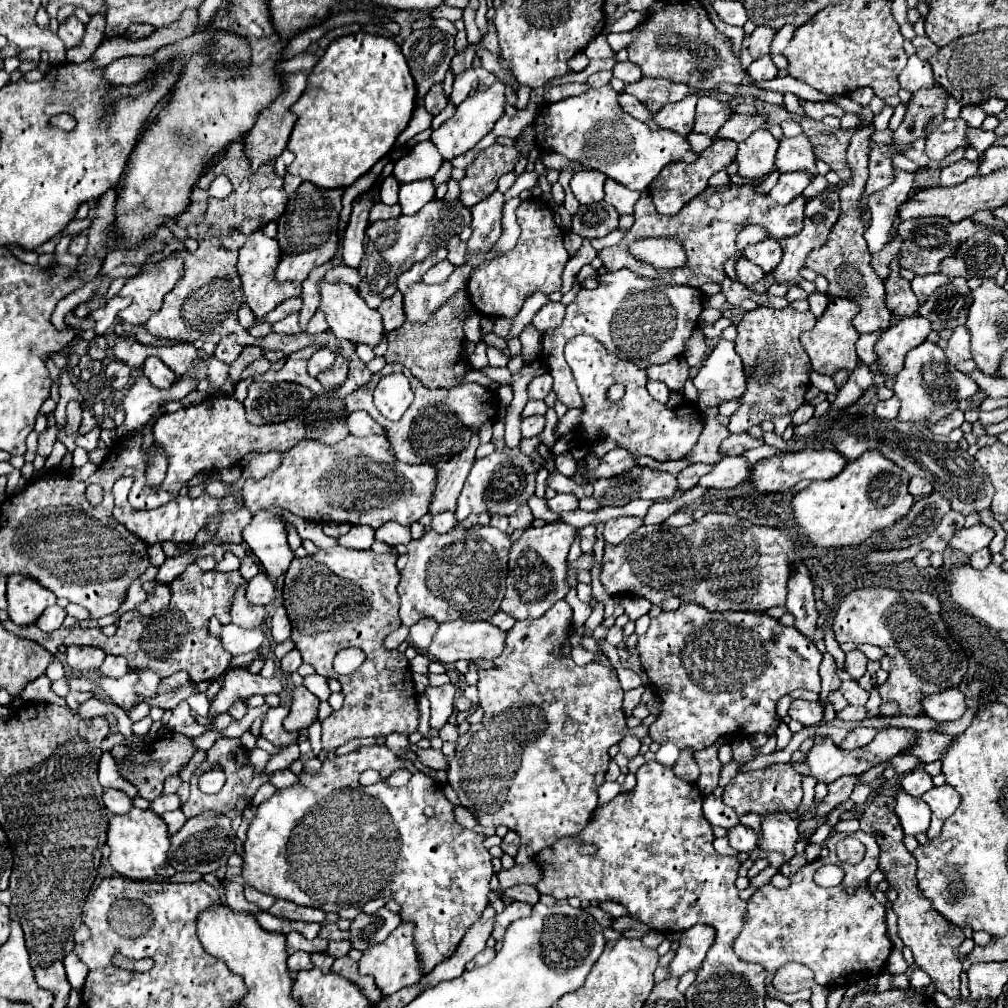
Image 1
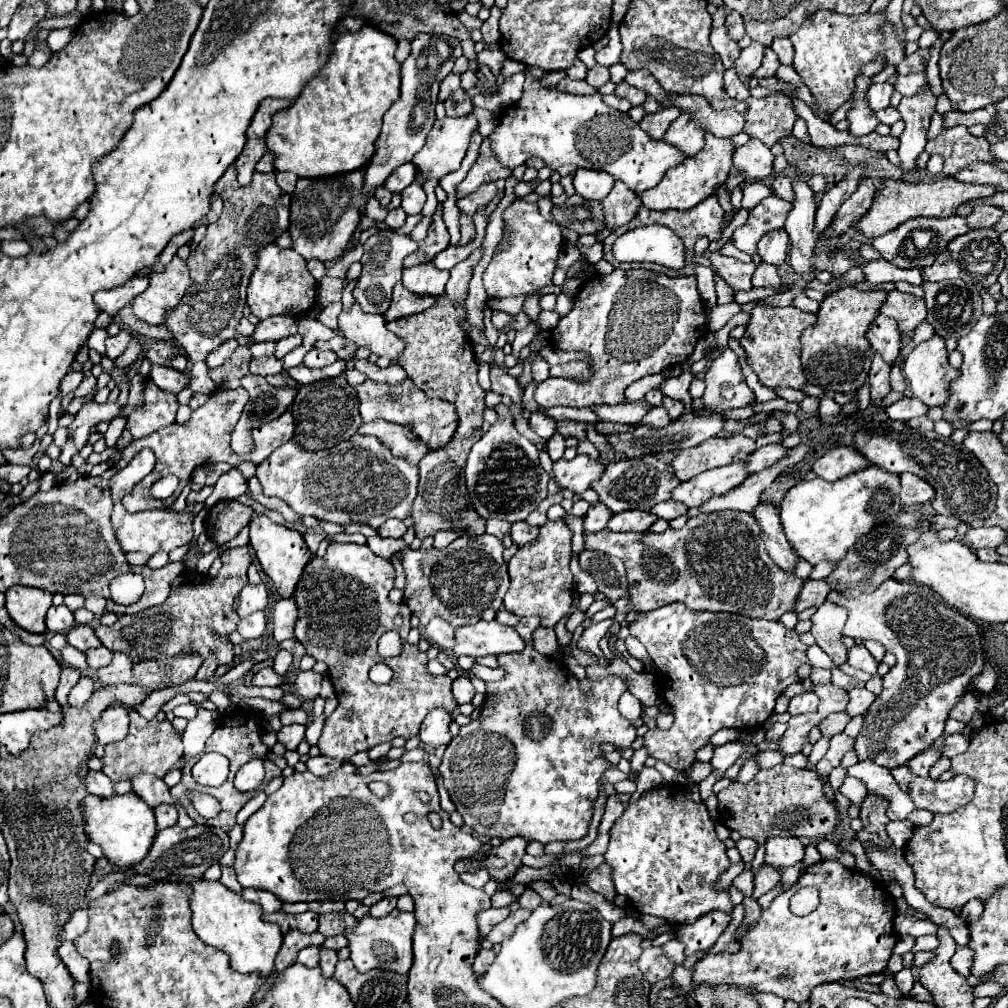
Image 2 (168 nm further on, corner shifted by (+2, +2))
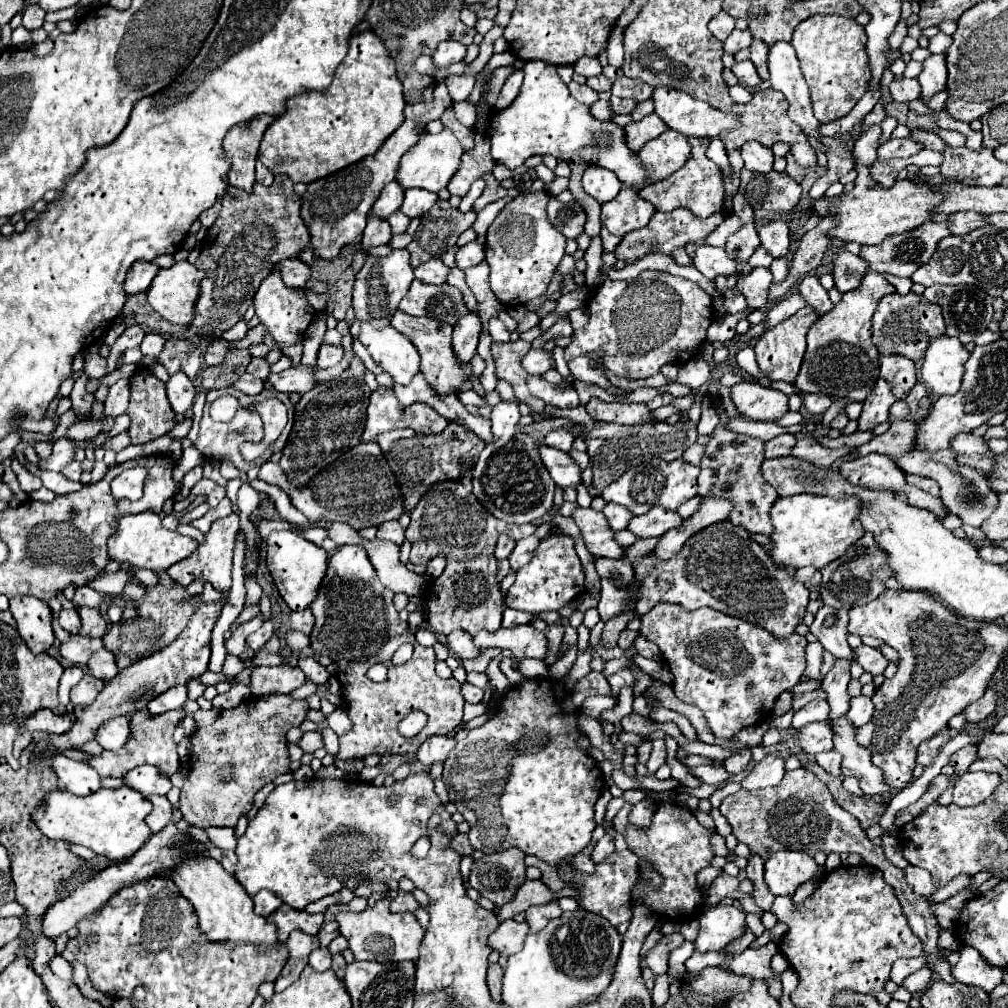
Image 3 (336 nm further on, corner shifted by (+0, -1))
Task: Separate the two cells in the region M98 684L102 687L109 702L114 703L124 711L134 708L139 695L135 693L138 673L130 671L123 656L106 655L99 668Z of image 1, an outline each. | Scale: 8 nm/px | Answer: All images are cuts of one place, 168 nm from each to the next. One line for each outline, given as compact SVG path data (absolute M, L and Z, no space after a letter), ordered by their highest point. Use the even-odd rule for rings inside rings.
M106 655L105 661L99 668L99 676L118 679L130 672L129 665L123 656Z
M130 671L118 679L97 676L98 684L102 687L109 702L114 703L124 711L134 708L139 695L135 693L135 686L138 682L138 673Z

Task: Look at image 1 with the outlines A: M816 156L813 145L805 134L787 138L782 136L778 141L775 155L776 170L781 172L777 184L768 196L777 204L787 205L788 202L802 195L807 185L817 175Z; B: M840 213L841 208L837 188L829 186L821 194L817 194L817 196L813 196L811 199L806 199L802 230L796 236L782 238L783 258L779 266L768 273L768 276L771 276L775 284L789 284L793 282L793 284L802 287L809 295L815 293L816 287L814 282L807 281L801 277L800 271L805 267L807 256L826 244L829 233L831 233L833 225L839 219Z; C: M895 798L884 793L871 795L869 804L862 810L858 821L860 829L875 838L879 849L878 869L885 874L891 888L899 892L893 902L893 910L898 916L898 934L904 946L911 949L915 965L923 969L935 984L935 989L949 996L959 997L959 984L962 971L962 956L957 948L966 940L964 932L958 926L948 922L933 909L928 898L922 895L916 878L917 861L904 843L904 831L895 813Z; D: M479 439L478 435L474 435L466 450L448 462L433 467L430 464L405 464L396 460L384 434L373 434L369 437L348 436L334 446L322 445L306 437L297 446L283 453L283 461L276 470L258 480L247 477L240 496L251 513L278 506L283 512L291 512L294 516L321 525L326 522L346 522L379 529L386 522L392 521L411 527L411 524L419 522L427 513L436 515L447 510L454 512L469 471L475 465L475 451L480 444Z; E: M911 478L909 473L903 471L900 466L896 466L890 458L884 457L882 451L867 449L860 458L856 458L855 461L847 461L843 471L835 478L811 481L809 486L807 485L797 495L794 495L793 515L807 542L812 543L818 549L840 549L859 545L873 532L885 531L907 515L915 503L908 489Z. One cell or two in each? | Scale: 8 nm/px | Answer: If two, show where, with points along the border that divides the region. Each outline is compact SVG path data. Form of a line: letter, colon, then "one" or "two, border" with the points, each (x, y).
A: two, border (781, 173), (803, 170), (809, 172), (812, 176)
B: one
C: one
D: two, border (436, 467), (436, 485), (428, 506), (429, 512)
E: one

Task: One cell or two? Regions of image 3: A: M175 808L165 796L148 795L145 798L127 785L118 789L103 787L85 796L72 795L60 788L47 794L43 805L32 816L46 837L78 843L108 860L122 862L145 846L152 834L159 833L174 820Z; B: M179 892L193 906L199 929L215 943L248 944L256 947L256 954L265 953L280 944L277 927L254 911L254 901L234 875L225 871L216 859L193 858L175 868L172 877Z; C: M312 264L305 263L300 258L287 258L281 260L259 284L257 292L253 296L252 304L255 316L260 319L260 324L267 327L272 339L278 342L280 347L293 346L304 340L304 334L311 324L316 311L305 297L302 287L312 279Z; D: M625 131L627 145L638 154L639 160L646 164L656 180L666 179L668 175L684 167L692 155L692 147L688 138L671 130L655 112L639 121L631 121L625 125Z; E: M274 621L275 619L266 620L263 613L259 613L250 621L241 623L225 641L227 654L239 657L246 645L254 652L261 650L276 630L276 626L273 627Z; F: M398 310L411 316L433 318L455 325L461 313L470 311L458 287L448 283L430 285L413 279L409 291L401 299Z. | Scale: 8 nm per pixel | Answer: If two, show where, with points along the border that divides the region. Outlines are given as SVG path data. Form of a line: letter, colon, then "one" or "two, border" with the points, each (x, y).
A: two, border (146, 797), (152, 805), (152, 809), (145, 821), (152, 833)
B: one
C: two, border (277, 267), (282, 280), (287, 285), (298, 285), (301, 288)
D: two, border (669, 128), (655, 138), (651, 138), (638, 153)
E: two, border (266, 620), (245, 639), (246, 644)
F: one

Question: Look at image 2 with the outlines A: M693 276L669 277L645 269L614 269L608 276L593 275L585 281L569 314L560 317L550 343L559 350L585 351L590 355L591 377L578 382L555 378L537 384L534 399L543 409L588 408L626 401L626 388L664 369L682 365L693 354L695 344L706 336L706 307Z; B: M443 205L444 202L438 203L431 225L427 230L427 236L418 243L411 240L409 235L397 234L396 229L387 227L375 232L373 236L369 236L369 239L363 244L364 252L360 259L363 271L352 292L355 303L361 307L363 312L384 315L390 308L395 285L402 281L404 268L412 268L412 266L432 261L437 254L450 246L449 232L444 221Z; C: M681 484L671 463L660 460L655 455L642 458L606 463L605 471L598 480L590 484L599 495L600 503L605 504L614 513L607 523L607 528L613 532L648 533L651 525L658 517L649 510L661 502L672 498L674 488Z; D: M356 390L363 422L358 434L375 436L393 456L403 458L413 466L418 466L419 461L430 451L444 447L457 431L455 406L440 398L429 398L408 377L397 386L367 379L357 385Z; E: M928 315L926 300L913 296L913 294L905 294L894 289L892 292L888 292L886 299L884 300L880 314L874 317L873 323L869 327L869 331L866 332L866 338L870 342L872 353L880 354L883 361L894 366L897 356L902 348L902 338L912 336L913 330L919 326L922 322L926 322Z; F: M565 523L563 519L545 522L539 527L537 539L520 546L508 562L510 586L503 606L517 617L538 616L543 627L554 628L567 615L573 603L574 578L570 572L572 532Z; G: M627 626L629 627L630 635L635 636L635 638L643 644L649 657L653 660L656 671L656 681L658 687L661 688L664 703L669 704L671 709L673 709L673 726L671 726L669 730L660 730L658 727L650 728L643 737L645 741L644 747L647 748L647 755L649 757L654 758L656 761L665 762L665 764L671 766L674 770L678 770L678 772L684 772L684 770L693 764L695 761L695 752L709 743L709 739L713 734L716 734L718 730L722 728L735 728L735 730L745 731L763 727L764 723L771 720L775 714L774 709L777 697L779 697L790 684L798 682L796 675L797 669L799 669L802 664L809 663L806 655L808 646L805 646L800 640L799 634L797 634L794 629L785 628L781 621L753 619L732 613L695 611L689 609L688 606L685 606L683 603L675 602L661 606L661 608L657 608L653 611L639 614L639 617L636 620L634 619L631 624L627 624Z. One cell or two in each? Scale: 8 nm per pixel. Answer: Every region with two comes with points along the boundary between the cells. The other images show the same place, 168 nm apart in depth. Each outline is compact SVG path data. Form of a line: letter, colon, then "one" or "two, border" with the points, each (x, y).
A: one
B: two, border (418, 243), (417, 249), (403, 260), (404, 267)
C: two, border (648, 511), (636, 508), (614, 514)
D: two, border (363, 423), (380, 418), (406, 425), (430, 450)
E: two, border (880, 313), (887, 315), (896, 323), (898, 332), (902, 337)
F: one
G: one

